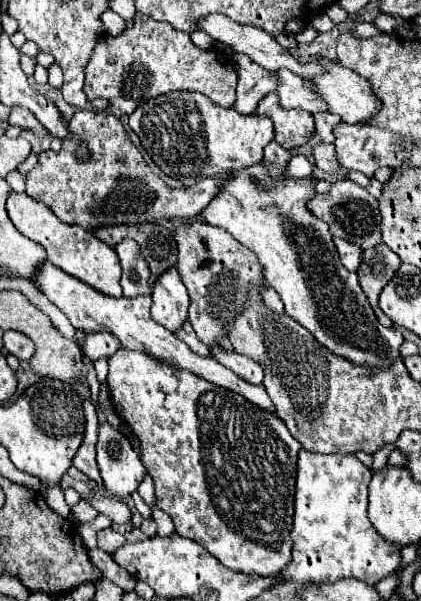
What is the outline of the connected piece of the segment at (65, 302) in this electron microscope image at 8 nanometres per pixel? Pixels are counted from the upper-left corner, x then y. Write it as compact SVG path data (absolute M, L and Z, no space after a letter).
M50 262L42 264L42 270L36 276L36 286L70 318L72 326L92 334L92 332L110 332L118 338L120 346L126 350L140 350L146 352L150 356L162 358L162 360L170 360L176 362L176 368L184 368L194 372L196 376L218 384L222 388L228 388L240 396L244 396L246 400L250 400L254 406L272 412L274 414L274 404L266 394L264 386L254 386L254 384L246 384L238 374L230 372L228 368L224 368L213 356L202 357L194 353L182 340L179 340L174 334L170 334L166 328L162 328L160 324L156 324L150 318L150 306L152 306L152 298L150 296L136 296L136 298L110 298L104 296L100 292L94 292L88 284L76 280L74 276L68 276L66 272L62 272L60 268L52 266Z

